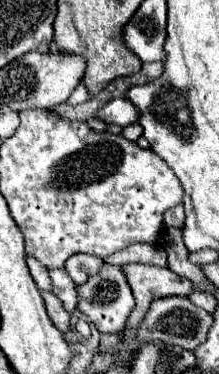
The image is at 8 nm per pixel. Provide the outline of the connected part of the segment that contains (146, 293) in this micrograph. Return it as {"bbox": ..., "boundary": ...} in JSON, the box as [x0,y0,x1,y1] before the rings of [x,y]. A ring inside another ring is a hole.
{"bbox":[122,264,196,336],"boundary":[[[126,264],[122,266],[122,272],[136,298],[136,308],[130,314],[122,336],[136,336],[136,330],[142,324],[148,312],[148,304],[152,300],[166,298],[166,296],[190,296],[192,292],[196,292],[196,286],[192,284],[192,280],[174,274],[170,268]]]}

